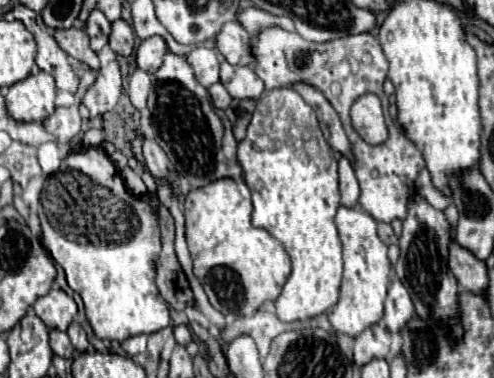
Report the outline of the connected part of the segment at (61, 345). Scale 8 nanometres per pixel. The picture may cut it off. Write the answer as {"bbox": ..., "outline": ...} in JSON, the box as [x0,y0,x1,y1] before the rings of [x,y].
{"bbox":[49,330,75,358],"outline":[[[51,330],[49,332],[49,340],[51,340],[51,350],[61,356],[61,358],[73,358],[75,356],[75,348],[69,342],[69,336],[61,330]]]}

